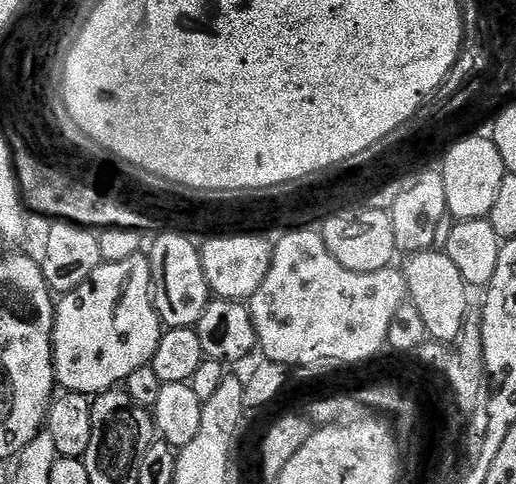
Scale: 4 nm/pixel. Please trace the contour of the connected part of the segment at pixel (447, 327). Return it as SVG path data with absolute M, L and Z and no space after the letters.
M427 251L415 253L404 268L406 278L406 292L409 300L418 311L424 321L426 336L429 340L445 343L453 343L460 335L462 324L465 323L467 314L471 312L468 286L464 275L460 275L456 263L445 251Z

